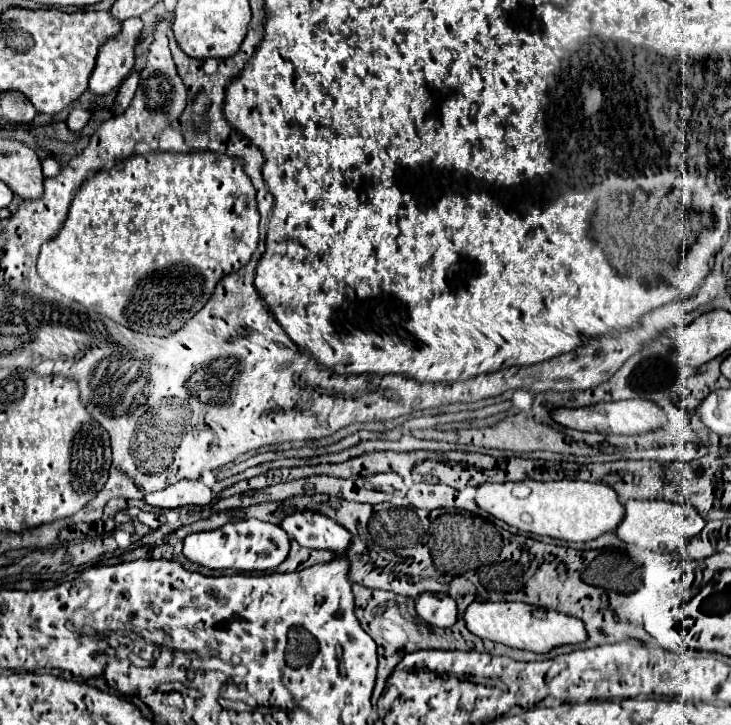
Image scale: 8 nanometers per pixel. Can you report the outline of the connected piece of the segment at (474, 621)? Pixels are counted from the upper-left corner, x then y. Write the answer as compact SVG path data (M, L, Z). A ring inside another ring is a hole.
M476 601L466 609L466 625L474 635L482 639L490 639L514 649L526 649L534 653L548 653L554 647L566 643L584 643L588 639L586 623L582 619L554 609L528 605L528 603L510 603L510 601L478 603Z

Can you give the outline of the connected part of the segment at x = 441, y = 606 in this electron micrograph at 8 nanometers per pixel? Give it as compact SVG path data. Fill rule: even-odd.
M420 593L414 605L418 615L434 627L452 627L458 621L458 605L450 595Z

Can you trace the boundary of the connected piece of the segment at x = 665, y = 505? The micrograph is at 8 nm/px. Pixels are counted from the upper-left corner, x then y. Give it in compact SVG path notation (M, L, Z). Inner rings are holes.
M628 501L626 503L626 517L616 529L616 535L632 545L642 549L650 549L656 553L672 553L684 547L692 537L696 537L704 529L706 521L698 515L692 505L678 505L668 501Z

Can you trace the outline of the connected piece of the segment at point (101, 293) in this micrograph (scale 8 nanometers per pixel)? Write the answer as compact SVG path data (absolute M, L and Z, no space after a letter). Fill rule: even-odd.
M158 151L158 153L146 153L146 155L132 155L130 159L114 165L112 169L100 169L92 179L86 179L82 183L82 187L74 195L74 201L70 205L68 217L66 217L60 233L52 241L42 245L42 251L38 257L38 275L44 279L44 283L48 287L56 289L64 297L70 297L76 303L80 303L96 313L102 313L132 331L164 337L164 335L178 331L188 319L192 319L200 311L202 305L206 305L216 283L222 277L236 273L240 267L244 267L250 261L250 257L254 255L258 241L260 241L258 221L260 221L260 213L256 207L256 189L254 189L252 181L248 181L248 175L244 173L240 161L236 161L234 157L220 155L220 153L208 153L208 151L206 153L200 153L200 151L160 153Z

